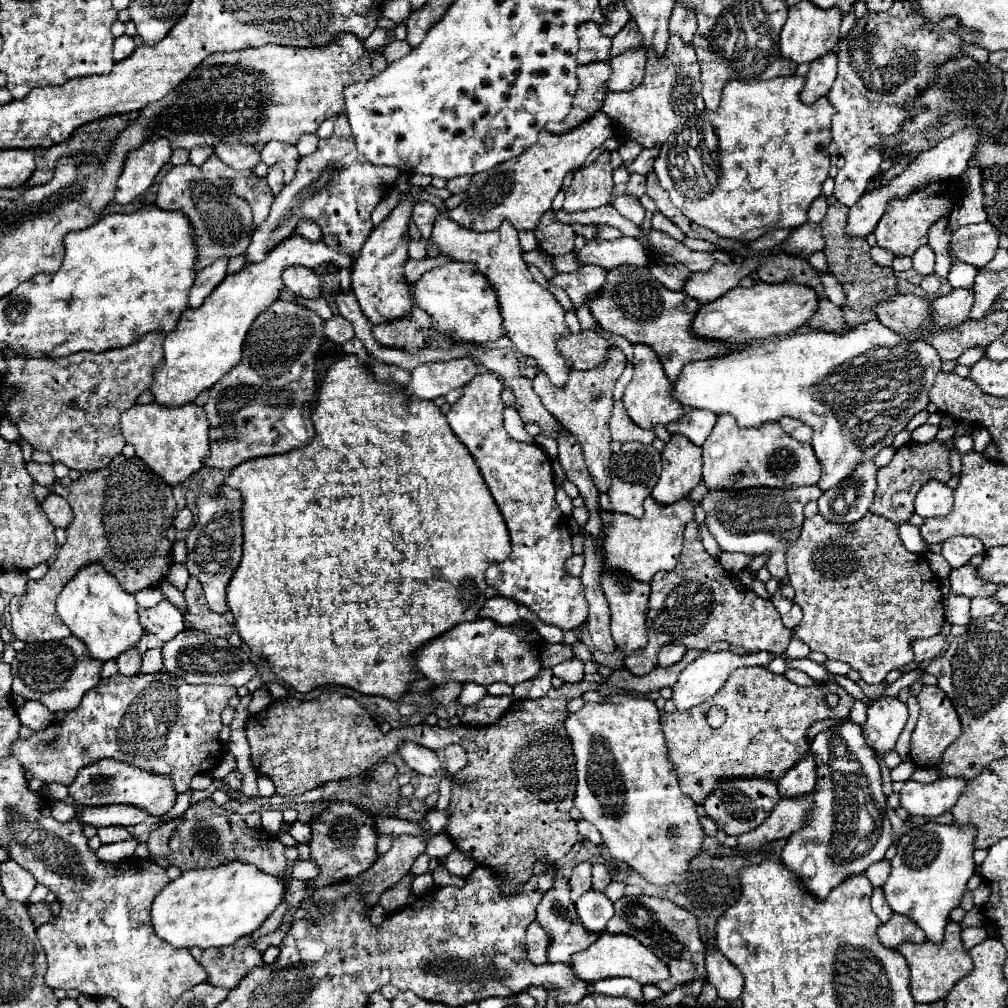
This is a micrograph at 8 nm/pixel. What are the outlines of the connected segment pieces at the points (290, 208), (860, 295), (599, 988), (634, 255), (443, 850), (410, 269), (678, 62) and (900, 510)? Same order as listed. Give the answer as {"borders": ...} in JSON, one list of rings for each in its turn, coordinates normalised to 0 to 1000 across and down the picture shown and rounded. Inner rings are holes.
{"borders":[[[[337,113],[331,123],[331,133],[323,139],[317,139],[312,153],[298,157],[292,179],[280,187],[268,206],[266,216],[254,226],[242,252],[244,260],[250,262],[262,258],[268,248],[294,230],[294,222],[302,216],[313,220],[319,226],[323,244],[341,252],[355,250],[369,230],[369,208],[383,194],[383,187],[391,183],[395,173],[395,167],[371,165],[359,153],[355,153],[347,123],[343,115]]],[[[823,202],[817,218],[813,220],[815,230],[819,234],[819,256],[821,266],[829,274],[829,278],[835,282],[839,290],[839,304],[845,308],[867,308],[871,300],[875,300],[881,294],[889,292],[889,276],[887,268],[883,264],[871,264],[863,256],[863,244],[859,238],[839,238],[837,236],[837,224],[839,224],[841,206],[837,202]]],[[[601,970],[601,972],[595,972],[593,976],[589,976],[589,980],[591,980],[591,984],[599,984],[605,988],[621,988],[621,990],[629,992],[631,996],[639,996],[637,976],[633,976],[631,972]]],[[[613,236],[613,238],[583,238],[577,248],[571,248],[569,254],[575,262],[591,262],[601,268],[617,262],[643,262],[643,252],[631,236]]],[[[444,827],[431,829],[431,833],[427,833],[423,845],[427,851],[442,851],[446,847],[446,829]]],[[[433,254],[433,256],[421,256],[421,258],[405,258],[403,260],[403,264],[401,264],[401,274],[403,274],[403,278],[407,280],[407,282],[411,282],[413,278],[417,278],[417,274],[421,272],[421,270],[425,270],[425,268],[429,268],[431,264],[440,264],[440,262],[444,262],[444,260],[448,260],[448,256],[446,254]]],[[[665,36],[661,56],[657,60],[641,60],[639,81],[629,91],[603,91],[597,111],[607,119],[615,137],[629,139],[639,147],[649,147],[657,145],[683,117],[696,113],[698,99],[694,89],[694,67],[687,44],[679,46],[671,36]]],[[[925,437],[921,440],[901,438],[889,446],[889,450],[881,462],[871,466],[871,482],[867,488],[867,498],[863,502],[863,508],[877,512],[889,520],[897,520],[907,510],[907,494],[909,494],[909,488],[913,486],[913,482],[917,482],[921,476],[940,478],[942,474],[944,474],[942,448],[935,438],[931,438],[931,437]]]]}

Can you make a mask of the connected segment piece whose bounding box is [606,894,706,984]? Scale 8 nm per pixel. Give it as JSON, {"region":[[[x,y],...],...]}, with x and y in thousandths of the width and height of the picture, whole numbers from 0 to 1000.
{"region":[[[617,889],[609,895],[611,907],[605,911],[601,925],[605,927],[625,927],[639,938],[643,938],[653,950],[659,952],[659,956],[665,960],[669,976],[677,974],[688,974],[692,968],[696,968],[698,962],[698,948],[700,938],[694,933],[692,927],[692,911],[681,903],[671,899],[665,893],[649,891],[649,889]]]}

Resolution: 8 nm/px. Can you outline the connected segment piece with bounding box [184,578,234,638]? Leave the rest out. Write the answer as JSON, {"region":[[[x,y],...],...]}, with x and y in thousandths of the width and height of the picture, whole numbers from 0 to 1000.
{"region":[[[192,573],[187,575],[183,593],[185,593],[185,609],[183,609],[185,625],[200,625],[204,629],[218,631],[218,633],[226,633],[232,627],[220,609],[208,607],[200,591],[200,581],[196,579],[196,575]]]}

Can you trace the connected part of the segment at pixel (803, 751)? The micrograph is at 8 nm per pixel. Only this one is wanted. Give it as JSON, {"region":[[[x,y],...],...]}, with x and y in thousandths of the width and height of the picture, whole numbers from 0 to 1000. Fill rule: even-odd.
{"region":[[[732,663],[728,671],[720,677],[720,683],[712,687],[712,690],[685,702],[685,704],[669,704],[669,706],[657,706],[655,718],[665,742],[665,754],[671,760],[673,774],[677,788],[688,794],[688,798],[698,798],[698,794],[712,782],[712,776],[716,774],[728,774],[728,772],[760,772],[760,774],[774,774],[792,754],[796,754],[804,746],[804,734],[800,732],[800,724],[817,712],[839,712],[843,708],[843,702],[847,698],[847,692],[831,679],[808,679],[808,681],[792,681],[784,677],[780,671],[768,669],[762,663]],[[819,688],[831,688],[833,698],[825,704],[821,702],[817,690]],[[706,700],[714,700],[720,704],[720,716],[714,722],[706,722],[700,716],[700,708]]]}

